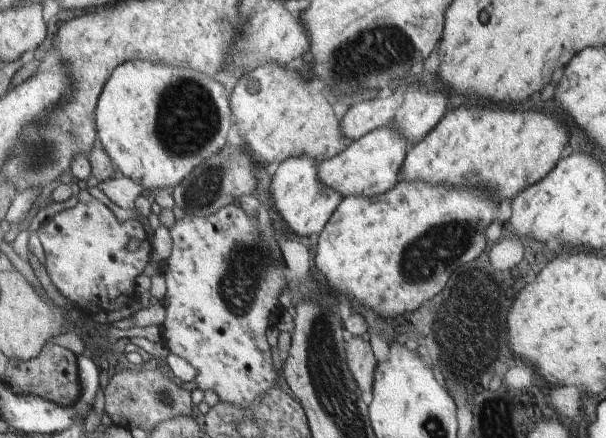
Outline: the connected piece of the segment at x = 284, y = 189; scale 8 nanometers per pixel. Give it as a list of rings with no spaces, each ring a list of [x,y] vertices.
[[[299,156],[288,158],[279,167],[272,169],[272,181],[268,191],[271,196],[270,206],[280,214],[289,230],[300,237],[319,234],[343,200],[337,191],[318,181],[317,166],[312,158]]]

